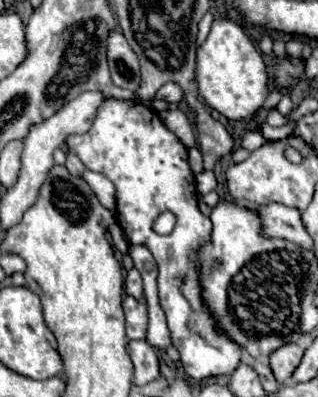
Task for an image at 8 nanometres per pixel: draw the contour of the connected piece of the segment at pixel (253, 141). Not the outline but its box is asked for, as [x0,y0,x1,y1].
[242,131,268,151]

